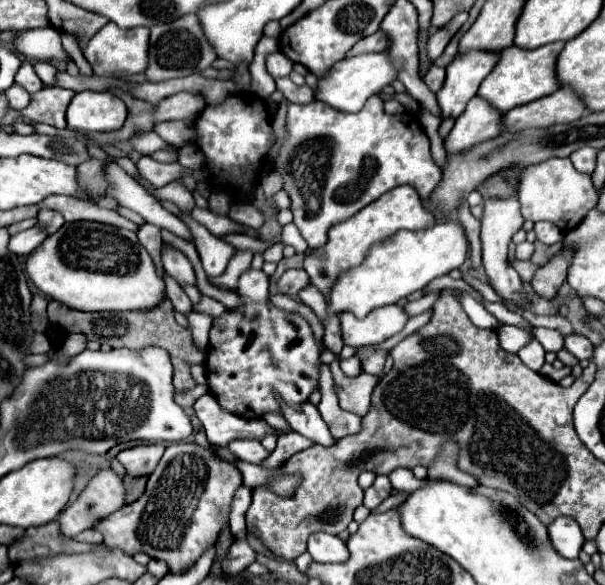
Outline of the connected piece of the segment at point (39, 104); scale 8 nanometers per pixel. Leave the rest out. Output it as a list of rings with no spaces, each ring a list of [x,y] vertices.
[[[41,89],[37,93],[31,95],[31,103],[29,107],[25,107],[25,111],[21,111],[21,115],[29,117],[35,123],[47,123],[59,129],[65,129],[65,111],[67,105],[71,103],[75,91],[69,89]]]

